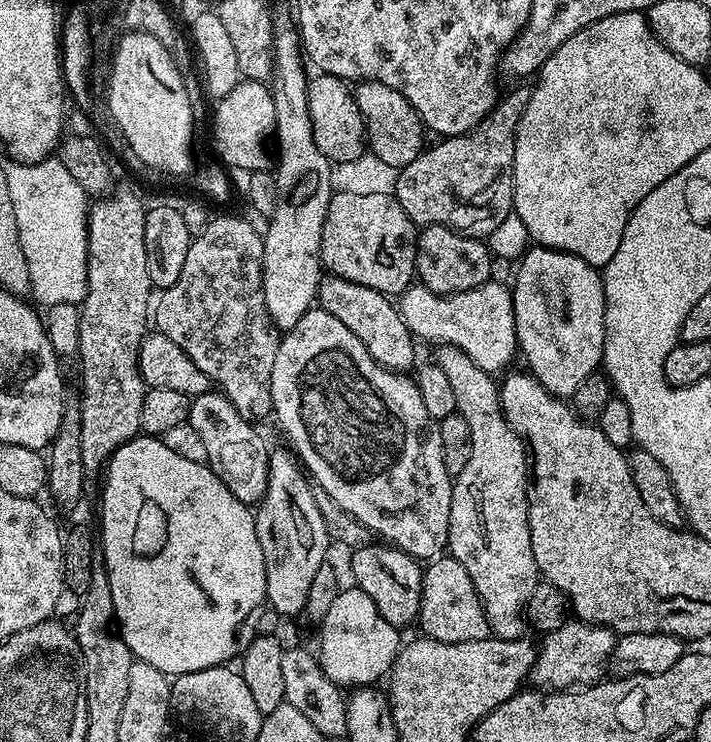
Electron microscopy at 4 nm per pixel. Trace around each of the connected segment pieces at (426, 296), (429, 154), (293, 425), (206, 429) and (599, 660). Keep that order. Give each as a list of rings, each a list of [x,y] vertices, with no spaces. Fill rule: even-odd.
[[[489,278],[485,284],[465,292],[439,296],[416,282],[400,293],[398,307],[406,326],[417,341],[429,340],[432,346],[462,350],[475,364],[482,366],[482,370],[500,374],[509,367],[507,364],[512,359],[517,359],[514,302],[511,287],[507,283]]]
[[[531,87],[516,88],[499,97],[488,117],[469,132],[441,139],[440,144],[425,147],[414,162],[395,173],[396,201],[417,226],[441,224],[455,232],[487,238],[502,222],[513,215],[512,171],[514,170],[514,138]]]
[[[314,306],[295,326],[283,333],[278,346],[278,358],[274,358],[274,374],[270,378],[270,394],[272,395],[272,410],[274,420],[280,423],[282,431],[288,435],[291,451],[295,453],[307,475],[318,485],[319,491],[330,494],[346,514],[350,514],[362,526],[368,528],[369,533],[376,532],[381,541],[387,542],[393,548],[399,548],[408,556],[415,556],[421,562],[431,562],[441,555],[448,547],[448,531],[450,530],[450,506],[452,505],[453,477],[448,475],[446,462],[442,462],[442,434],[437,420],[430,418],[422,394],[418,394],[418,386],[411,375],[393,372],[391,368],[384,368],[362,346],[362,342],[334,314],[325,308]]]
[[[209,390],[191,397],[191,402],[187,423],[198,430],[202,443],[206,445],[208,467],[226,482],[226,490],[230,490],[234,498],[249,506],[259,504],[268,481],[269,445],[264,445],[263,438],[252,429],[255,427],[237,414],[223,392]]]
[[[569,618],[565,624],[558,626],[558,630],[547,633],[539,641],[531,683],[536,683],[533,685],[540,690],[579,690],[597,683],[605,675],[604,668],[606,672],[609,667],[617,639],[617,633],[608,628]]]

